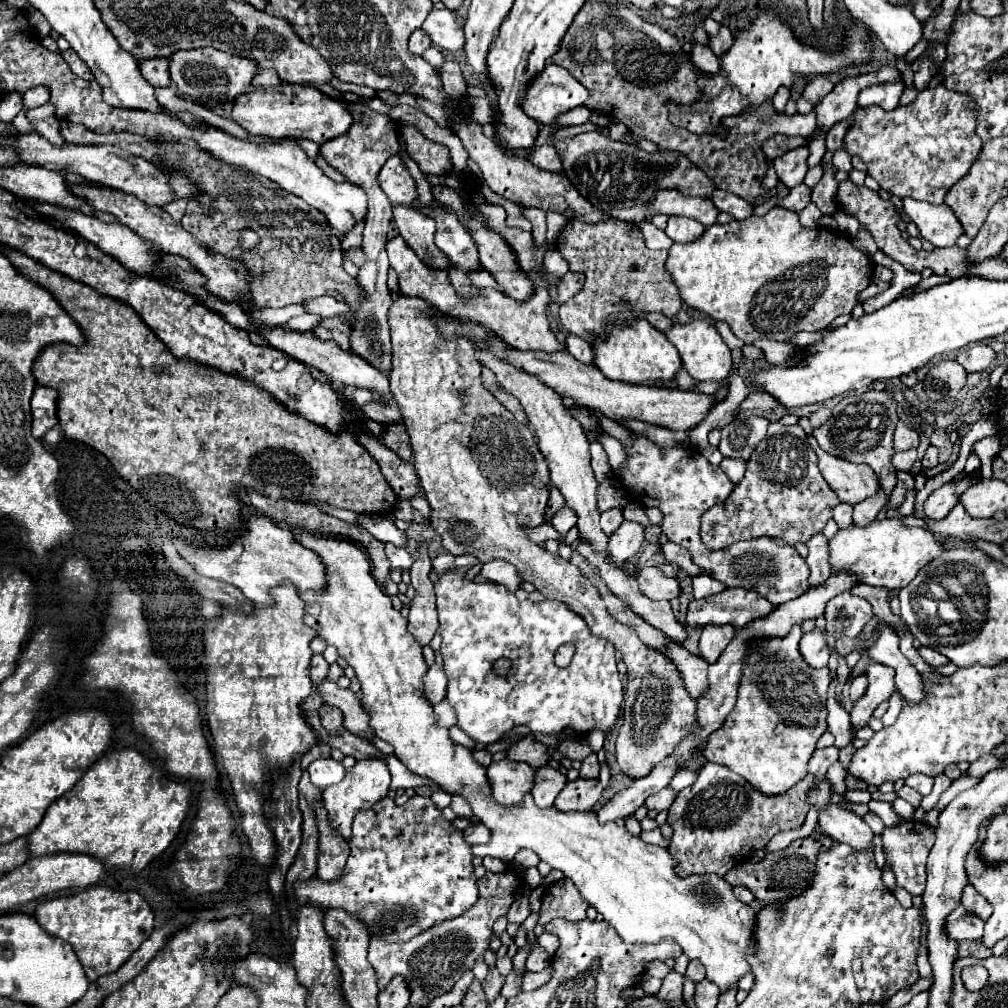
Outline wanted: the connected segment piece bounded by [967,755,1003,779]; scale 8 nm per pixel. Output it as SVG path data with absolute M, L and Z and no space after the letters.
M992 755L991 757L979 757L975 763L971 763L971 767L967 769L967 777L975 777L981 779L985 773L989 773L991 769L999 767L1002 764L1002 756Z

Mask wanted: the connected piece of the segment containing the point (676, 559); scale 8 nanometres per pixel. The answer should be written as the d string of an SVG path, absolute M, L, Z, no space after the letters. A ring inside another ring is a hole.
M667 541L667 543L663 543L661 545L661 551L663 551L663 555L665 555L665 559L669 561L669 563L677 563L683 571L687 571L687 575L691 575L691 577L695 577L695 575L699 575L703 569L699 569L693 561L691 561L691 557L689 557L689 553L683 549L683 547L679 547L679 545L675 545L675 543L671 543L671 541Z

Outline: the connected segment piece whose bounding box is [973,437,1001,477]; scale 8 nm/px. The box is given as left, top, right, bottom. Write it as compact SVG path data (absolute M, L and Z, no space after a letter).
M985 437L985 439L979 439L975 441L973 445L973 451L979 455L981 459L981 471L983 471L983 477L991 477L991 461L993 457L999 453L999 437Z

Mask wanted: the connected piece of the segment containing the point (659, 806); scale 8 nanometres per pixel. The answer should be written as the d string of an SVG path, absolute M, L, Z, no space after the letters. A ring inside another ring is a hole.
M661 789L659 793L655 793L655 795L651 795L651 797L647 797L647 801L645 801L645 807L649 809L649 811L665 811L665 809L669 809L671 807L671 803L675 801L675 791L671 791L671 789Z

